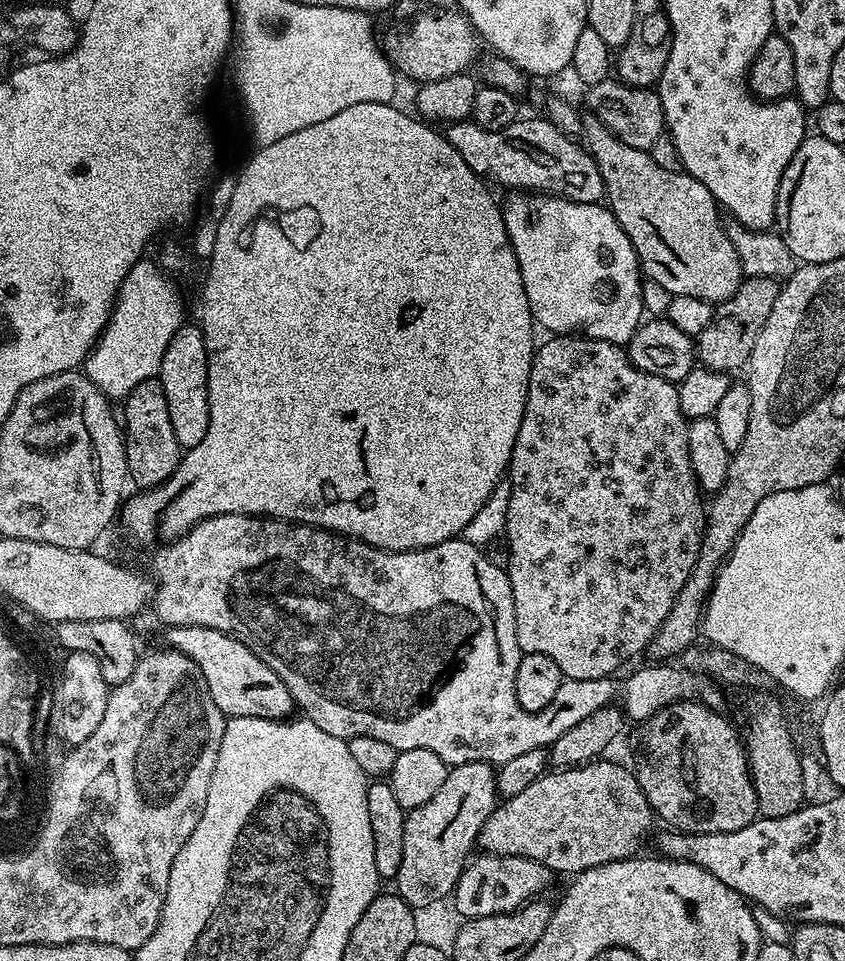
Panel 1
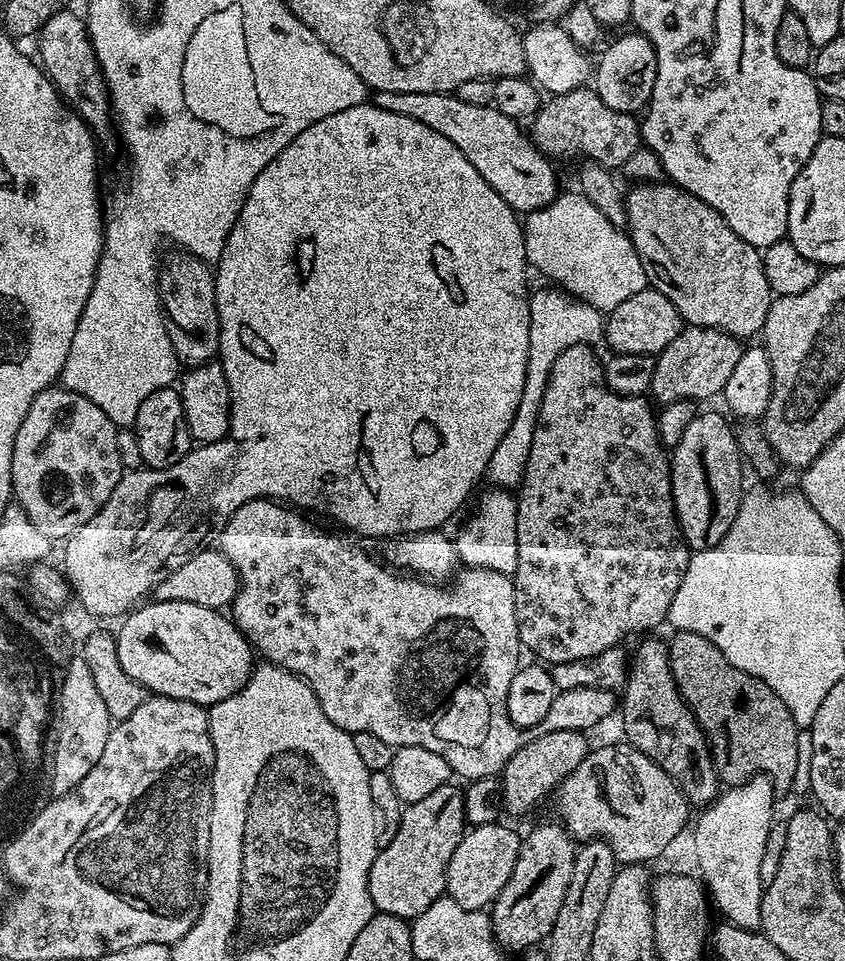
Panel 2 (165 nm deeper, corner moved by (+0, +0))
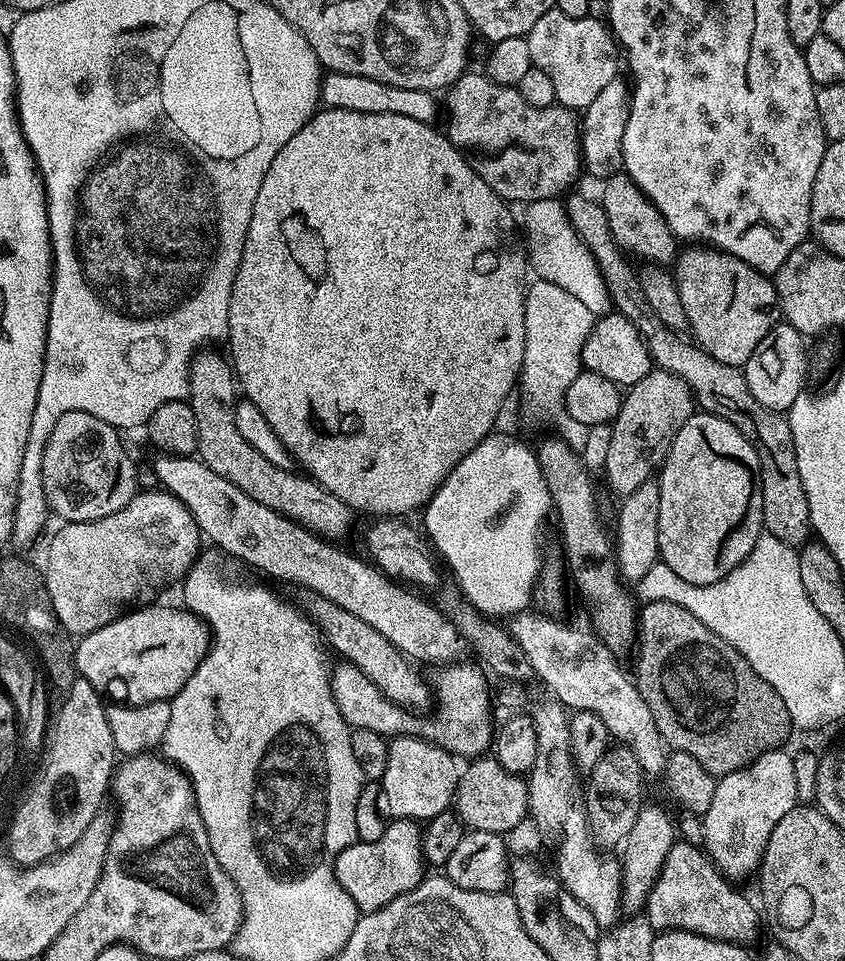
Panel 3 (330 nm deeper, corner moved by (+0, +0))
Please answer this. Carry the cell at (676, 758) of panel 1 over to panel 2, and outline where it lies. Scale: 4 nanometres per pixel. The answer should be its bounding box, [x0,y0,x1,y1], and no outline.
[622,638,718,806]

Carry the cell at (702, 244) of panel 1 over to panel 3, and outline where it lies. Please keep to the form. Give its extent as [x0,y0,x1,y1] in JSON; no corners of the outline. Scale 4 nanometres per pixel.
[674,246,780,369]

